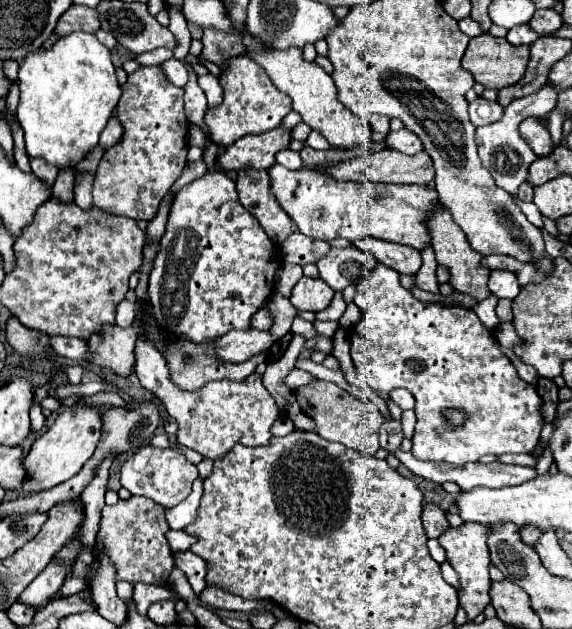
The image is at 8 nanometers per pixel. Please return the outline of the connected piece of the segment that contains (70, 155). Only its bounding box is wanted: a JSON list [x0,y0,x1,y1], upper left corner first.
[18,32,122,172]

